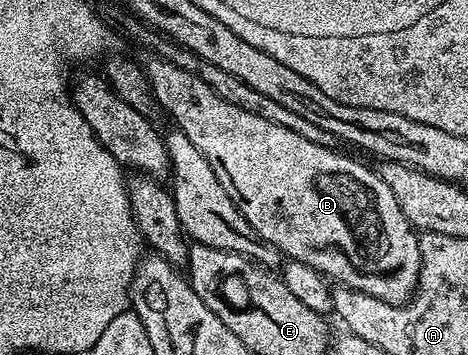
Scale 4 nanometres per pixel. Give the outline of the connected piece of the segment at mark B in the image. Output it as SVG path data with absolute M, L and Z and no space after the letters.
M151 58L148 61L145 64L146 76L148 82L151 83L152 94L156 96L157 102L161 104L171 120L175 119L174 127L183 132L185 138L189 138L189 142L193 142L193 146L197 146L197 150L201 150L201 154L205 154L205 162L209 162L209 166L213 166L213 174L217 174L217 182L221 182L221 186L225 186L225 194L229 194L229 198L233 198L233 202L237 206L237 210L241 210L245 222L249 222L249 226L253 226L253 230L257 230L257 234L261 234L265 243L278 248L288 261L296 260L299 263L304 263L305 266L311 267L326 277L328 281L345 288L355 288L378 300L384 300L390 304L402 304L415 295L415 287L419 285L419 271L423 257L419 249L419 232L412 228L411 223L405 218L405 214L401 214L401 206L397 206L397 198L393 198L393 190L389 190L389 186L385 186L385 182L374 167L366 168L361 161L335 152L339 150L334 147L309 142L309 138L301 138L301 134L293 134L293 130L285 130L285 126L277 126L277 122L269 122L257 114L249 114L246 110L241 110L241 106L233 106L233 102L225 102L225 98L221 98L221 94L217 94L212 88L205 86L205 82L201 82L201 78L189 74L189 70L181 70L181 66L173 66L173 62L158 58Z

